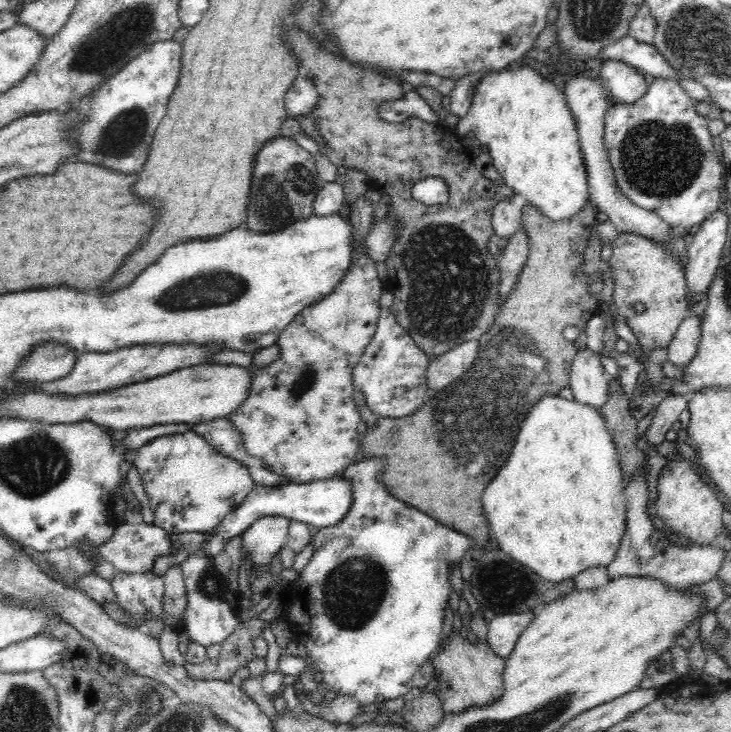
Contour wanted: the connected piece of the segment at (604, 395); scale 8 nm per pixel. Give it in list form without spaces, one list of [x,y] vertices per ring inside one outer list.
[[[587,346],[580,349],[571,362],[569,388],[574,391],[576,402],[590,406],[598,412],[602,410],[602,406],[604,406],[608,400],[609,382],[604,367],[602,367],[602,363],[600,363],[598,354],[590,351]]]

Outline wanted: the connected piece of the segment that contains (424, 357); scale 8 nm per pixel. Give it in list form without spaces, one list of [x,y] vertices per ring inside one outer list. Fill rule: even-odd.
[[[381,308],[374,336],[363,348],[360,360],[353,370],[354,389],[362,392],[366,405],[378,418],[400,418],[413,414],[426,402],[426,399],[420,400],[420,392],[416,392],[416,387],[426,383],[429,361],[429,356],[416,346],[411,335],[398,324],[391,310]],[[396,388],[404,388],[407,391],[404,398],[396,399]]]

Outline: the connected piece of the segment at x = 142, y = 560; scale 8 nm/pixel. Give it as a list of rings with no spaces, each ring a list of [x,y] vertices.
[[[122,523],[116,525],[116,530],[112,534],[112,538],[108,542],[104,542],[102,546],[97,547],[99,558],[110,562],[114,570],[122,573],[151,573],[152,563],[160,555],[173,555],[176,549],[180,547],[178,542],[173,542],[170,539],[170,533],[163,528],[154,524],[129,524]]]

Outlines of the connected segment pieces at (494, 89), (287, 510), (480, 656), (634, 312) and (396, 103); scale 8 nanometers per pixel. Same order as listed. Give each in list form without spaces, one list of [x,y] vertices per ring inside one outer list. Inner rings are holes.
[[[515,63],[513,69],[510,66],[498,72],[485,72],[474,86],[468,112],[458,121],[454,131],[461,138],[474,132],[481,145],[488,149],[499,176],[513,190],[513,194],[523,196],[540,214],[552,222],[558,222],[576,216],[588,206],[591,196],[575,116],[570,112],[564,92],[554,83],[544,79],[535,69],[520,63]]]
[[[336,476],[324,480],[313,480],[306,484],[286,483],[278,486],[255,485],[250,494],[244,499],[236,510],[230,512],[220,525],[212,532],[211,537],[200,547],[204,555],[213,558],[221,550],[230,538],[241,534],[256,520],[266,516],[282,516],[288,521],[302,522],[309,527],[322,529],[328,526],[336,526],[346,512],[350,510],[352,502],[351,486],[343,477]]]
[[[452,631],[444,648],[434,654],[430,661],[433,675],[437,676],[435,692],[441,698],[445,715],[457,715],[470,707],[486,706],[503,693],[506,659],[498,657],[484,641],[472,643],[465,635]]]
[[[619,233],[610,247],[613,250],[613,255],[609,260],[610,275],[614,281],[612,298],[618,314],[622,318],[626,318],[625,322],[632,330],[632,334],[636,336],[642,350],[651,353],[656,348],[667,349],[676,334],[679,324],[689,315],[685,269],[681,265],[679,258],[675,258],[667,250],[667,244],[658,244],[653,242],[653,238],[649,240],[645,236],[632,233]]]
[[[416,87],[398,100],[382,102],[378,106],[378,115],[387,123],[402,123],[407,118],[418,117],[420,120],[439,124],[438,112],[434,112],[426,100],[420,97]]]

